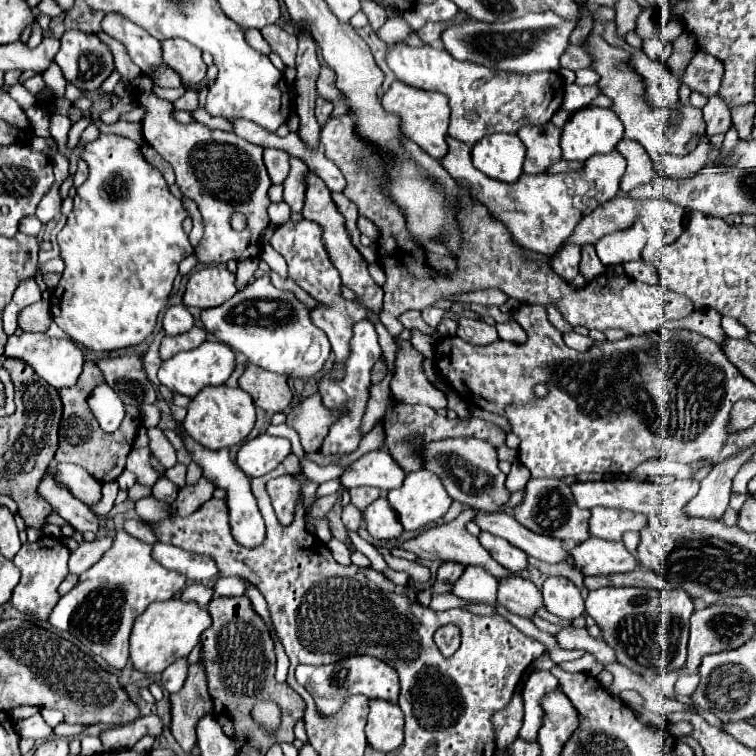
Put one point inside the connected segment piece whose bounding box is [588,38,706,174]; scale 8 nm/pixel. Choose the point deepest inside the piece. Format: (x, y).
(649, 126)

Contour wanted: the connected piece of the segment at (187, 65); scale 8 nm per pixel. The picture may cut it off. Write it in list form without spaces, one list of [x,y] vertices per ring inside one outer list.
[[[170,38],[162,42],[164,64],[178,70],[184,84],[200,84],[206,78],[206,64],[202,52],[182,38]]]

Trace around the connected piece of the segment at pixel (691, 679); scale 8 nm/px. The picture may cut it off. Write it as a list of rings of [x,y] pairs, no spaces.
[[[684,668],[676,670],[676,674],[678,674],[676,686],[674,686],[676,694],[690,696],[690,694],[696,690],[696,686],[698,686],[698,680],[700,680],[700,676],[698,676],[698,674],[686,674],[686,672],[684,672]]]

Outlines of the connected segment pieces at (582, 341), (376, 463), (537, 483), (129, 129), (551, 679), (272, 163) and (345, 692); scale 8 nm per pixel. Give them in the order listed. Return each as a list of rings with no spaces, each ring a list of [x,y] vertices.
[[[576,332],[564,334],[564,342],[566,342],[566,346],[570,346],[574,350],[588,350],[594,344],[590,336],[582,336],[582,334],[576,334]]]
[[[374,450],[350,464],[350,468],[342,474],[342,484],[346,488],[374,486],[382,492],[390,492],[404,484],[404,476],[406,472],[386,450]]]
[[[530,478],[526,484],[524,502],[514,506],[514,518],[528,530],[550,538],[558,538],[558,540],[572,538],[578,544],[590,538],[590,532],[588,532],[590,510],[578,508],[572,498],[570,486],[562,484],[558,478]]]
[[[94,120],[94,124],[98,124],[102,132],[114,132],[114,134],[120,134],[120,136],[134,140],[138,145],[145,143],[142,129],[138,129],[136,124],[130,123],[129,121],[118,120],[114,126],[106,126],[106,124],[102,124],[100,120]]]
[[[536,670],[530,674],[524,686],[524,726],[520,728],[520,738],[522,740],[536,740],[536,732],[540,730],[540,720],[544,718],[544,708],[540,708],[540,696],[544,692],[554,692],[560,688],[560,682],[552,672],[546,670]]]
[[[264,148],[264,164],[268,168],[272,184],[284,184],[290,172],[288,152],[278,150],[278,148]]]
[[[350,656],[350,658],[344,658],[328,666],[300,664],[296,668],[296,680],[312,694],[318,712],[326,718],[334,716],[342,708],[346,698],[350,698],[352,694],[364,694],[368,698],[382,698],[392,704],[398,704],[398,694],[400,694],[398,672],[386,662],[372,658],[372,656]]]

